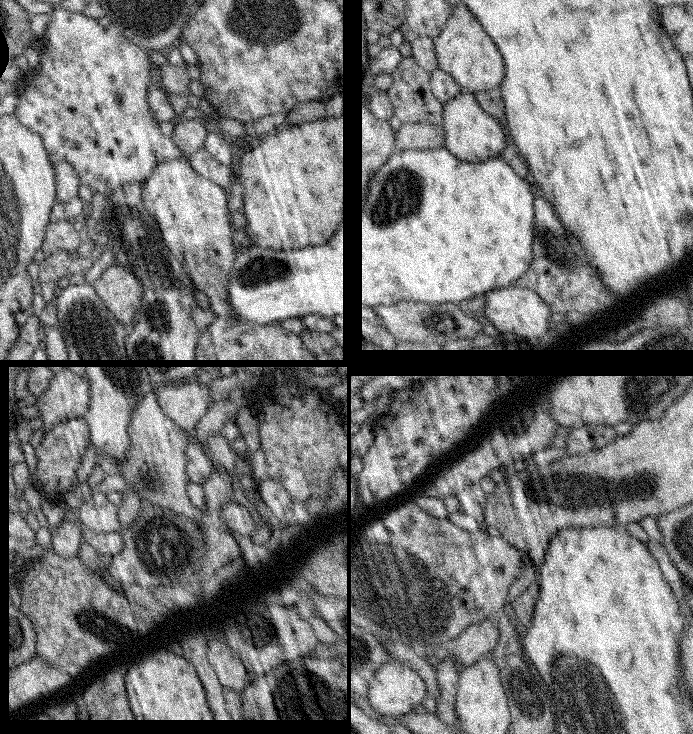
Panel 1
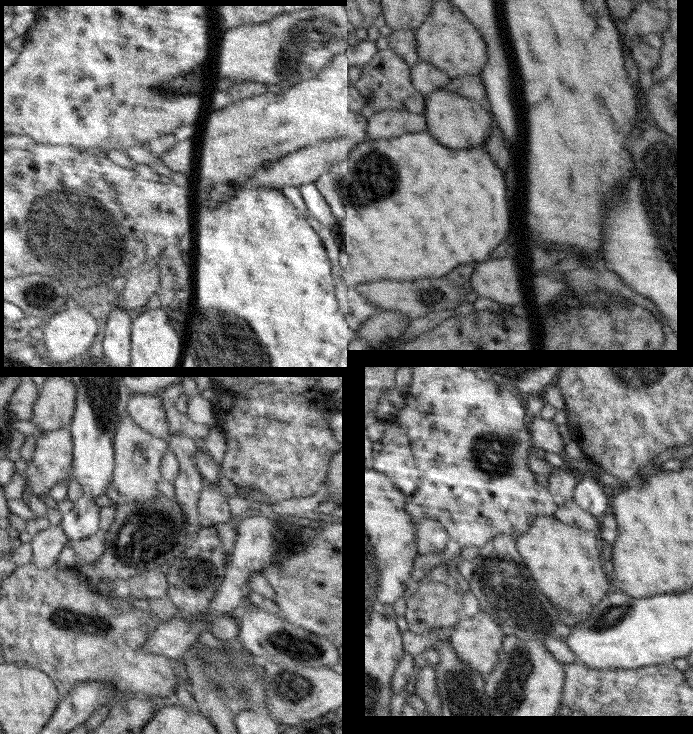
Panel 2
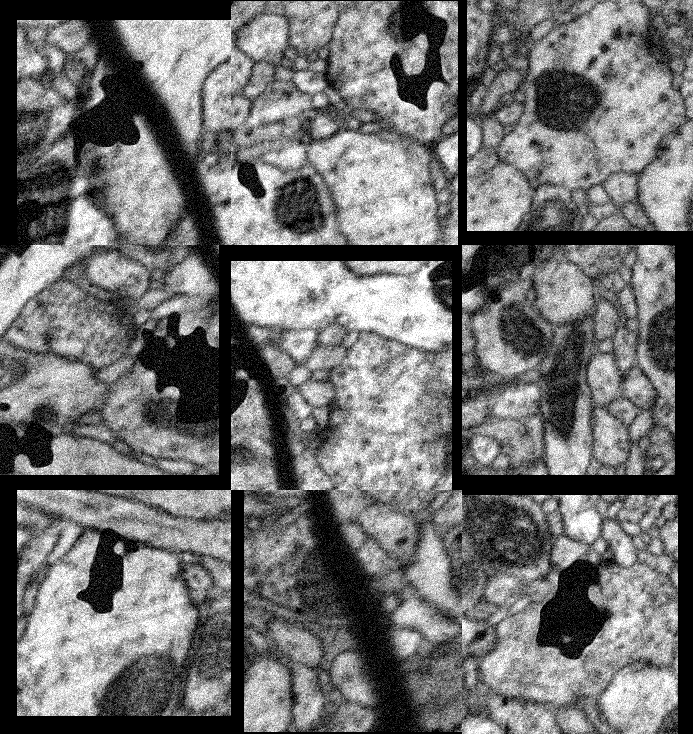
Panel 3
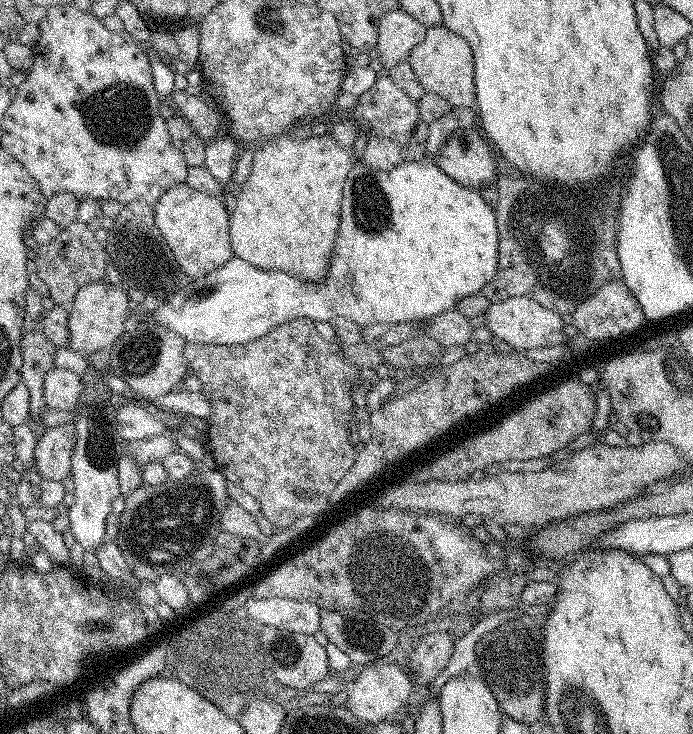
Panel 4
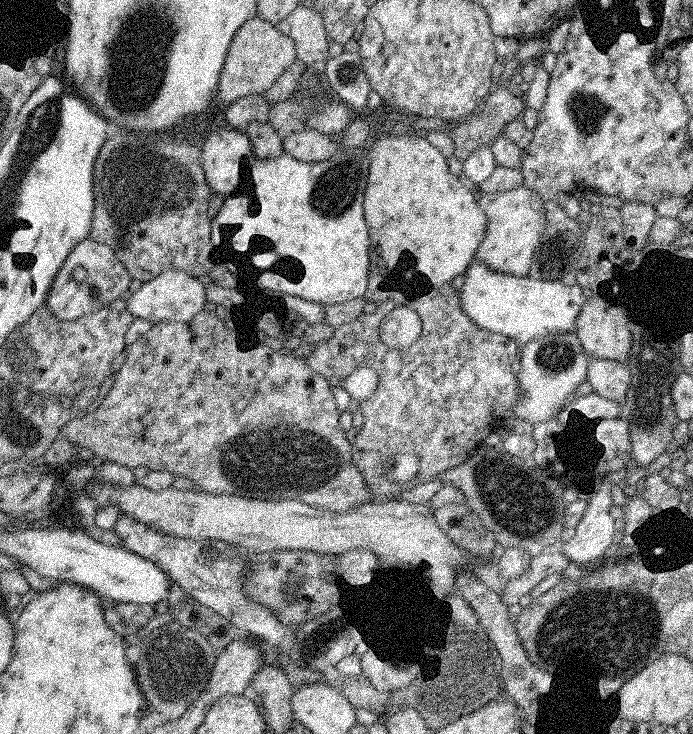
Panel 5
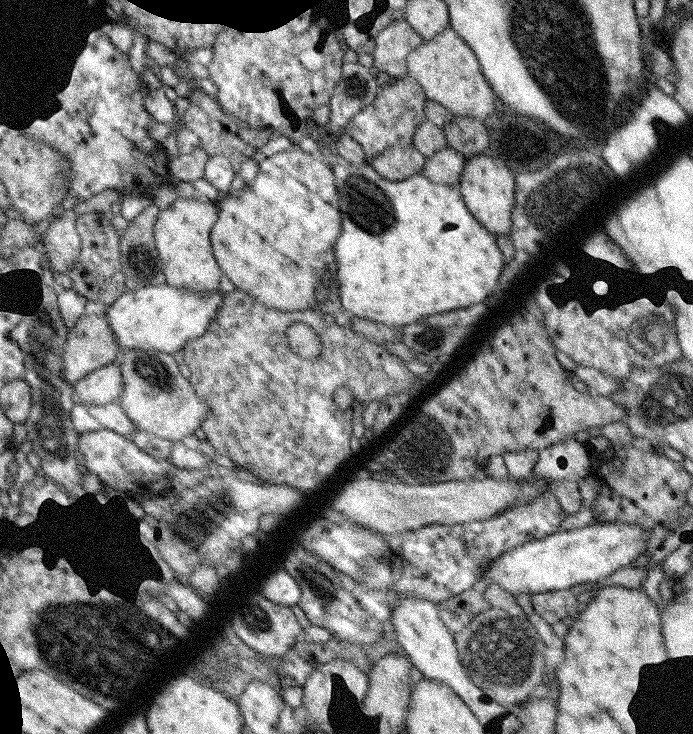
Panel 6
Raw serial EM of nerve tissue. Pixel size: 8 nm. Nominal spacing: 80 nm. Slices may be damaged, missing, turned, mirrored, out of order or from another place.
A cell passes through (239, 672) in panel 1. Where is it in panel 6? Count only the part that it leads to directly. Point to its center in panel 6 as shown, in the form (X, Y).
(258, 706)

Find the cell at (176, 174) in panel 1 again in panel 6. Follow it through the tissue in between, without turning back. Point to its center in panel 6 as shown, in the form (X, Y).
(183, 239)

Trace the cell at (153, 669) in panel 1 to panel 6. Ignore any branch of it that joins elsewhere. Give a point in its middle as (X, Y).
(194, 732)

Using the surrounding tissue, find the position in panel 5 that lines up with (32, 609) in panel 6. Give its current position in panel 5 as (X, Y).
(672, 597)

